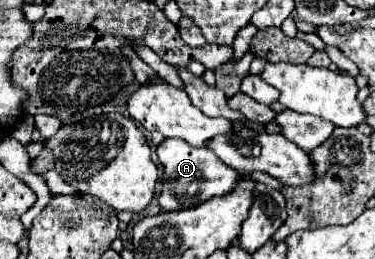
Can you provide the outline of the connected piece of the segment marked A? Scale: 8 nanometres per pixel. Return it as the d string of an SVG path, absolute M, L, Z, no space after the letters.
M164 139L158 145L158 159L162 159L164 165L164 179L162 179L162 193L158 197L158 203L162 211L180 211L190 209L196 205L206 203L214 197L224 197L232 193L240 181L240 175L236 169L228 167L220 161L216 153L210 149L198 149L188 145L184 139Z

